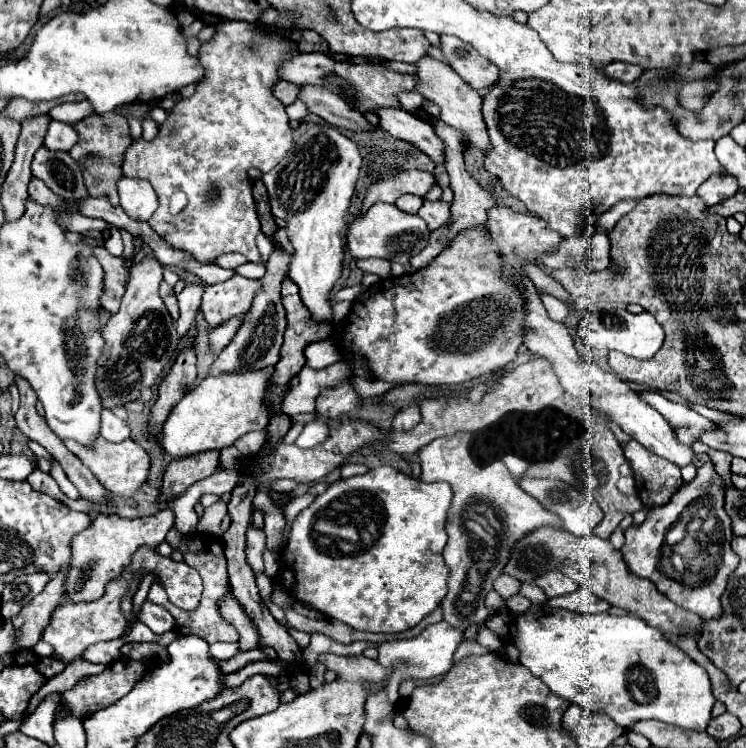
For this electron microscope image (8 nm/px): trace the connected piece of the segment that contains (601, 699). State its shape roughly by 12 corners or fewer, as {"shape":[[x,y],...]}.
{"shape":[[634,614],[516,616],[520,664],[622,728],[706,730],[704,672]]}

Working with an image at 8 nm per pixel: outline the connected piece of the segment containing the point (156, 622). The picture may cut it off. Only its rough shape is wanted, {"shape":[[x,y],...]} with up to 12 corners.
{"shape":[[144,600],[138,620],[158,636],[174,630],[166,608]]}

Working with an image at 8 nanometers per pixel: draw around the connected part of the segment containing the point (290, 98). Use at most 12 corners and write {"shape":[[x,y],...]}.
{"shape":[[278,82],[274,94],[280,102],[292,104],[300,96],[300,86]]}

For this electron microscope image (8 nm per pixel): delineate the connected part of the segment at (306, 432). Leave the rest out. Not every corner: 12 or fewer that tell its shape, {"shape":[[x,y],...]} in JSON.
{"shape":[[328,422],[304,426],[296,444],[312,448],[328,438]]}

